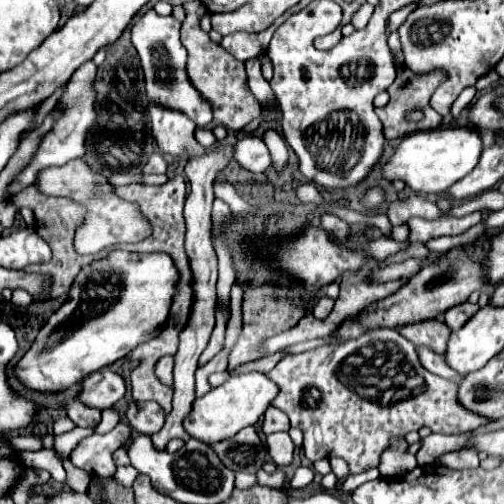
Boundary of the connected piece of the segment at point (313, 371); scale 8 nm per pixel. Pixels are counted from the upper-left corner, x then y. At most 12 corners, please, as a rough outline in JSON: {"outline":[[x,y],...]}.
{"outline":[[394,329],[288,355],[272,407],[314,463],[378,467],[486,423]]}

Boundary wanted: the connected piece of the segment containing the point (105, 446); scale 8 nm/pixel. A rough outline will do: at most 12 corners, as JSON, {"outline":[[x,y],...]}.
{"outline":[[130,425],[90,435],[70,461],[98,477],[112,477],[112,453],[130,439]]}

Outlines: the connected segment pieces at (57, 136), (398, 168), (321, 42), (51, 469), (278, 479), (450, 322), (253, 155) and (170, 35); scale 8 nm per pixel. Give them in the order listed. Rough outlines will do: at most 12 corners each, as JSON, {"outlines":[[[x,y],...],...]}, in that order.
{"outlines":[[[88,61],[56,103],[54,127],[8,185],[30,187],[42,169],[84,157],[96,125],[98,67]],[[464,127],[404,137],[380,171],[438,195],[476,167],[482,139]],[[340,29],[314,41],[316,49],[328,51],[340,41]],[[53,448],[24,451],[26,466],[48,471],[57,483],[64,483],[66,471]],[[258,471],[258,483],[266,487],[282,487],[284,471]],[[460,303],[444,313],[444,323],[456,331],[476,311],[478,303]],[[258,135],[236,143],[236,161],[252,173],[272,165]],[[144,13],[132,27],[148,101],[212,123],[186,75],[180,21]]]}

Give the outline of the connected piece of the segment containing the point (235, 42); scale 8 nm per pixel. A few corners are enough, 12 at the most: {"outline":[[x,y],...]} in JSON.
{"outline":[[278,17],[264,33],[230,33],[222,47],[240,61],[264,53],[276,27]]}

